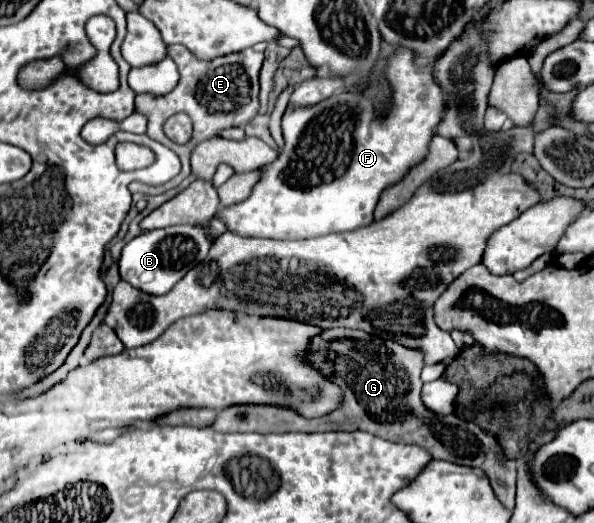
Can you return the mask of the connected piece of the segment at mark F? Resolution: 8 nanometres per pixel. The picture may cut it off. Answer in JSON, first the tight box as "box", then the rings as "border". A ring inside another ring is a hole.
{"box":[217,48,447,240],"border":[[[399,48],[395,56],[391,56],[387,78],[395,96],[391,112],[385,120],[375,118],[373,104],[361,92],[341,92],[317,106],[287,110],[283,114],[285,146],[281,148],[277,160],[259,168],[261,178],[253,186],[253,192],[247,200],[217,212],[217,218],[227,226],[227,230],[249,238],[301,240],[371,224],[381,190],[401,180],[409,166],[425,158],[429,140],[435,136],[435,126],[447,108],[443,90],[431,78],[431,66],[423,70],[415,68],[413,54],[405,52],[405,48]]]}

